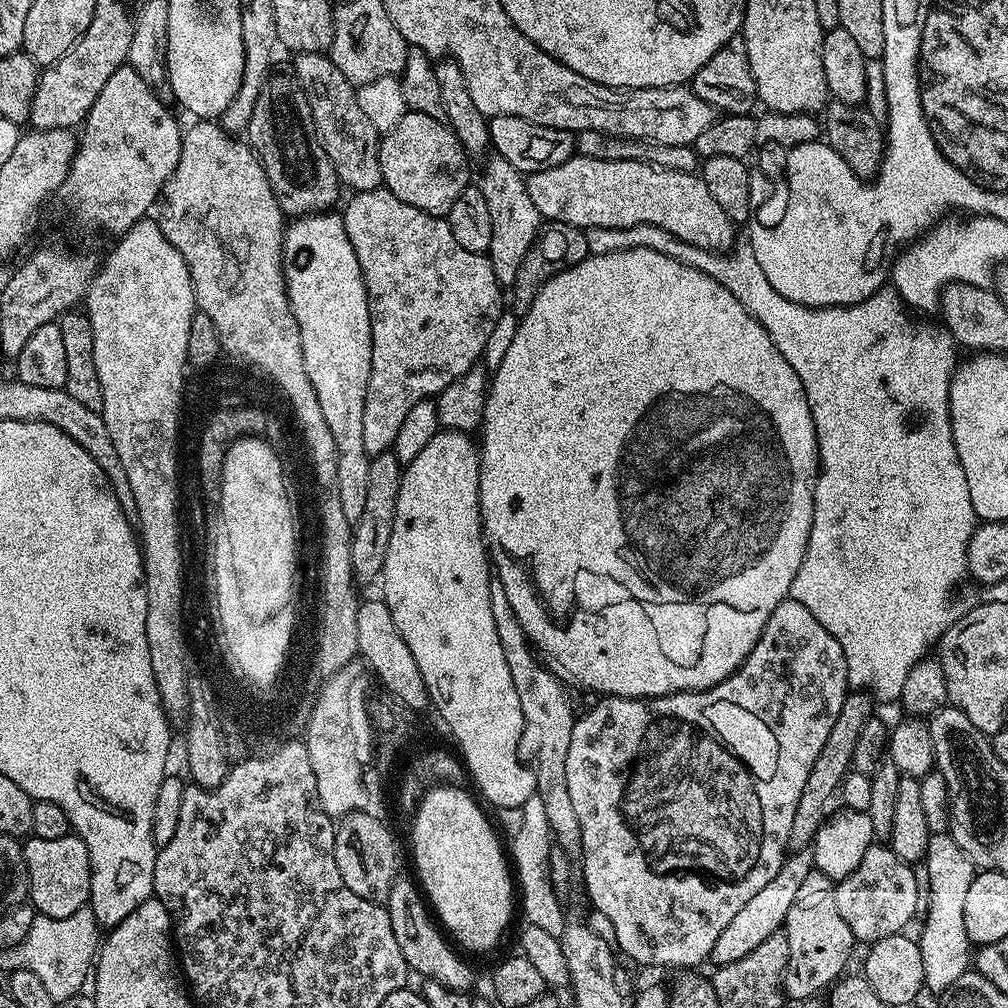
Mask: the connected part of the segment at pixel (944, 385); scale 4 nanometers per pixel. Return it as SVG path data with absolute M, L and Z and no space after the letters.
M639 224L629 228L590 228L586 231L586 242L592 256L614 254L618 250L634 250L638 247L653 248L684 264L690 264L692 267L702 270L707 276L714 278L722 286L726 286L726 290L743 294L742 299L745 306L748 307L748 313L764 327L766 334L770 334L772 344L778 346L782 358L786 358L786 362L790 362L790 366L794 366L798 378L804 383L810 414L814 418L816 441L820 447L820 467L812 486L814 522L810 526L810 542L806 546L802 566L798 570L798 574L794 574L790 596L791 599L802 602L802 606L806 606L806 610L810 610L810 614L814 614L814 618L818 618L818 622L822 622L822 626L826 626L826 630L830 630L830 634L834 634L834 638L838 638L838 646L842 646L842 654L846 658L848 667L849 689L867 690L875 696L877 701L899 701L902 686L912 667L929 655L928 647L931 644L933 647L944 635L944 631L962 615L962 608L952 604L952 587L960 579L968 576L968 543L978 523L974 514L974 506L970 502L970 486L966 486L966 473L962 470L962 462L958 462L958 450L954 446L954 434L952 433L950 382L958 367L956 339L952 337L947 328L939 323L936 325L923 324L920 320L912 321L908 317L909 309L895 288L891 286L879 288L869 300L851 304L848 308L807 308L798 302L790 302L790 298L782 298L782 294L778 294L778 290L774 290L774 286L770 286L766 273L762 271L762 266L758 266L758 258L754 258L752 249L748 246L744 246L741 252L729 251L727 254L721 254L716 250L695 248L693 244L676 240L674 234L649 224Z

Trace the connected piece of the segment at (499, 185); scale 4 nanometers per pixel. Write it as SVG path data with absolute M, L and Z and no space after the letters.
M495 154L489 155L484 162L484 173L478 180L478 187L490 209L490 246L486 255L490 266L494 266L494 276L498 278L500 285L511 286L516 283L522 258L526 258L526 250L530 250L530 246L536 241L536 235L542 227L542 217L538 210L534 210L534 202L530 202L530 194L524 185L525 173L510 166L506 158Z

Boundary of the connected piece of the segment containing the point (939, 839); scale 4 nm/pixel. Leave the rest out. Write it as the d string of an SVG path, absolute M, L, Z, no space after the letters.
M933 833L928 840L924 863L930 872L932 894L918 943L922 952L925 987L930 992L942 994L952 988L964 972L969 971L972 962L972 943L966 934L965 906L976 867L949 833Z

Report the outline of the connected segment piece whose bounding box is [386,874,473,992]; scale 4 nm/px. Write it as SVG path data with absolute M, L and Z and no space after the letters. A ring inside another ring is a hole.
M404 874L397 875L396 881L390 886L386 907L390 914L390 927L394 929L394 938L398 942L398 950L402 950L402 958L406 958L409 969L415 975L417 972L424 980L442 982L442 986L455 992L467 992L473 987L471 966L459 956L461 953L455 947L448 948L449 941L438 927L426 903L426 897L415 879L407 880Z

